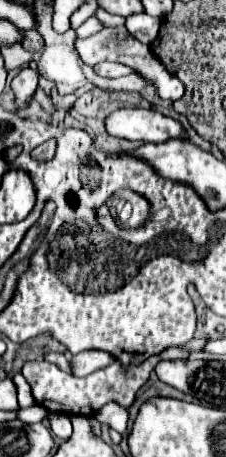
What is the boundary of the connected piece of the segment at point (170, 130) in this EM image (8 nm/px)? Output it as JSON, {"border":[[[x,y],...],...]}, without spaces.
{"border":[[[127,108],[113,112],[107,118],[107,132],[119,138],[141,142],[167,142],[171,138],[189,138],[179,120],[163,116],[157,110],[143,108]]]}

